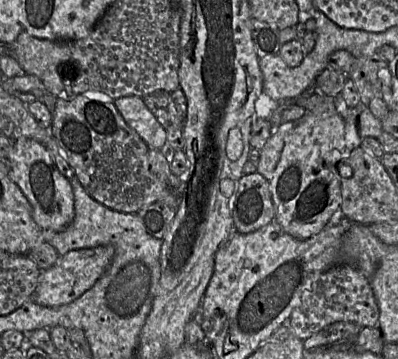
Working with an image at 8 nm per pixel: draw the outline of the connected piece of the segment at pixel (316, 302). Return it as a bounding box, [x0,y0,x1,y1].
[290,264,379,340]

